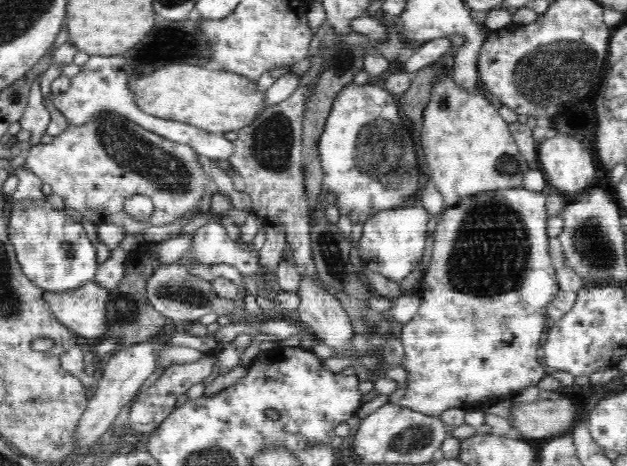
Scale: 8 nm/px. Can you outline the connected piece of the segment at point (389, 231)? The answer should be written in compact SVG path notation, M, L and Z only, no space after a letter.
M421 197L406 207L398 207L391 211L378 211L364 223L362 236L355 244L365 267L374 273L381 273L392 281L401 281L410 275L421 262L426 247L428 231L428 212L423 208Z

